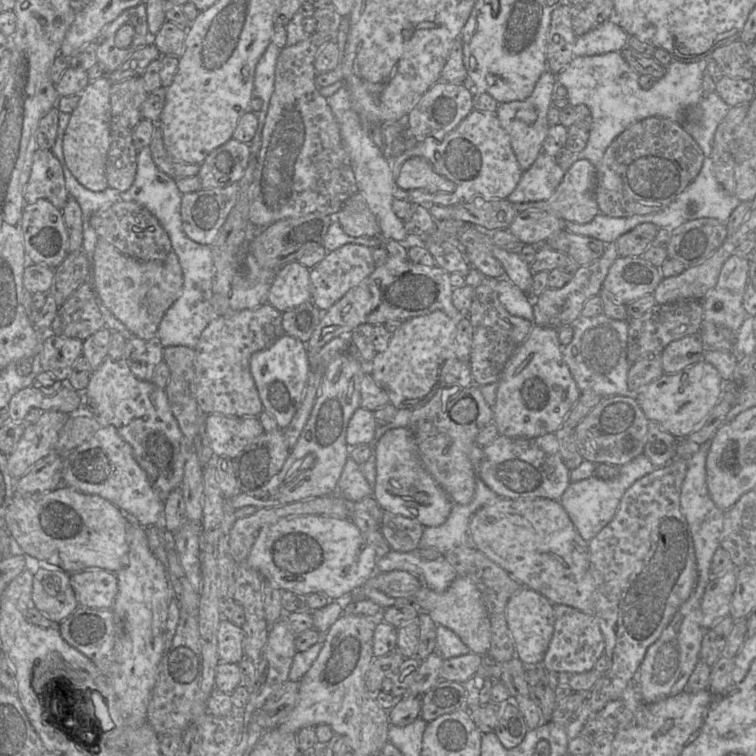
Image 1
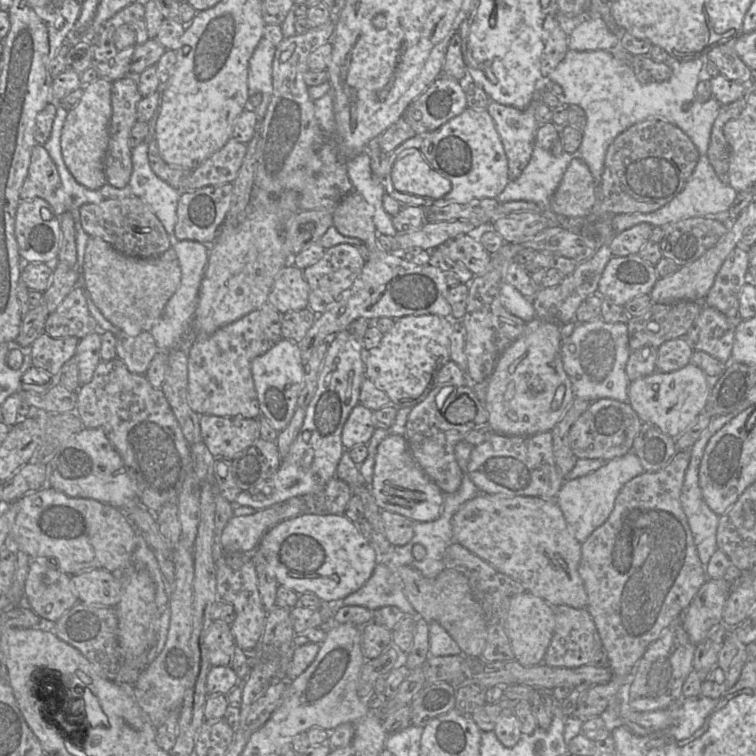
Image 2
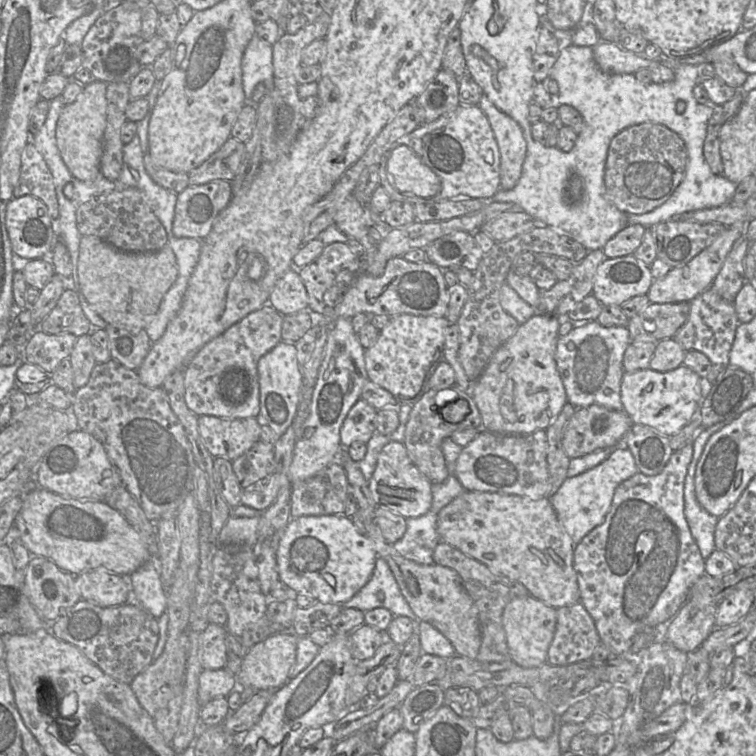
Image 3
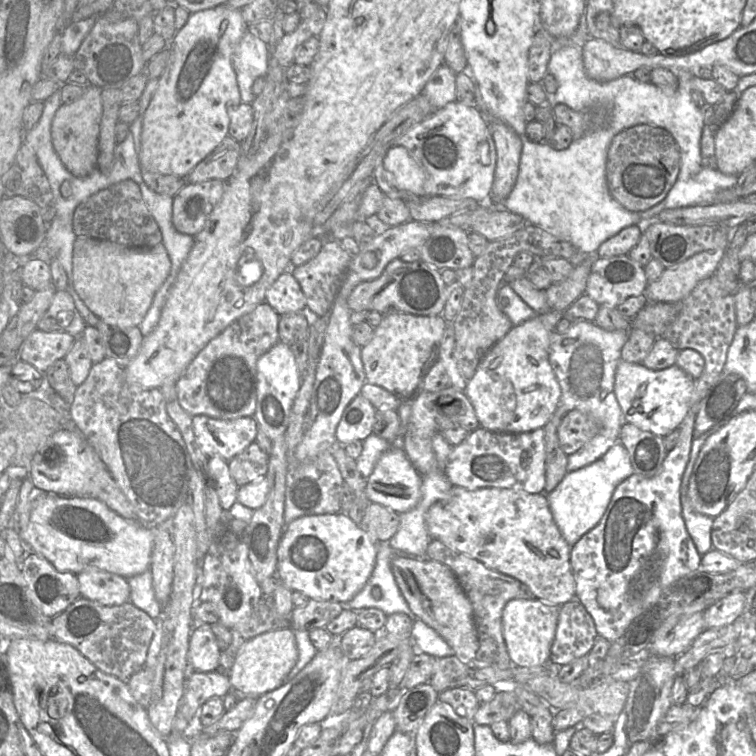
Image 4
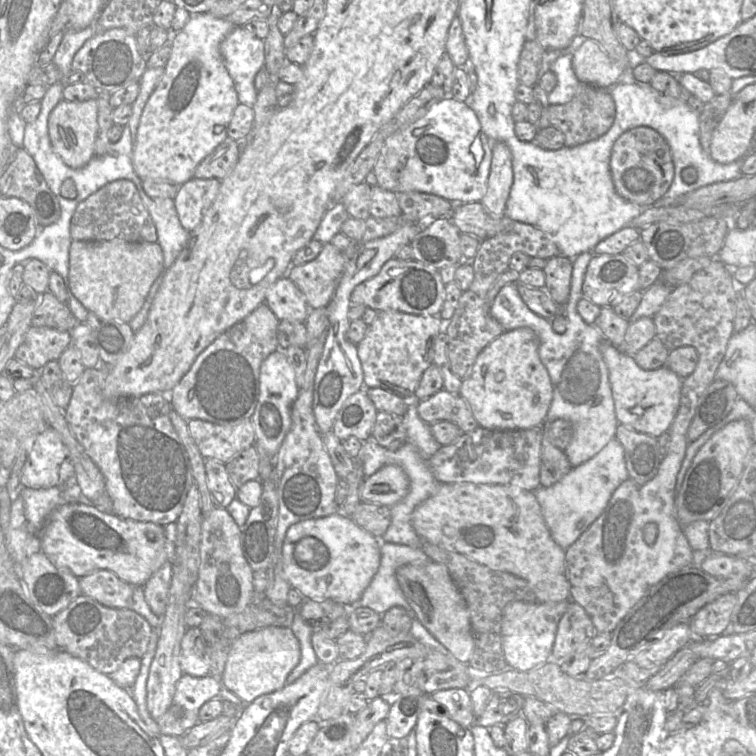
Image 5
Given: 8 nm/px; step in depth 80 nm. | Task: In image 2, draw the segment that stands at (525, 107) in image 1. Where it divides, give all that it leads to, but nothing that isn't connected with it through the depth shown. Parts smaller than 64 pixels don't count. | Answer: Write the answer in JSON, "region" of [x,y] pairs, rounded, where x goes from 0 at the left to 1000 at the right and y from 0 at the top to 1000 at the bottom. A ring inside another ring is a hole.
{"region":[[[710,131],[693,146],[649,134],[644,147],[663,184],[675,239],[683,238],[701,213],[709,185],[712,163],[708,157]]]}

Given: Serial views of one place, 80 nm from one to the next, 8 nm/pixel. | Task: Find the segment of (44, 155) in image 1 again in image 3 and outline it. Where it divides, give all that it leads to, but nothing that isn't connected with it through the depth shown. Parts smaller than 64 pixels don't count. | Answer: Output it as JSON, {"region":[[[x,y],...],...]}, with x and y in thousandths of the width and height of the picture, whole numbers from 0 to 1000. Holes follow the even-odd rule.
{"region":[[[38,188],[28,205],[28,224],[17,257],[20,262],[41,258],[54,265],[69,290],[78,287],[78,272],[69,229],[56,204]]]}

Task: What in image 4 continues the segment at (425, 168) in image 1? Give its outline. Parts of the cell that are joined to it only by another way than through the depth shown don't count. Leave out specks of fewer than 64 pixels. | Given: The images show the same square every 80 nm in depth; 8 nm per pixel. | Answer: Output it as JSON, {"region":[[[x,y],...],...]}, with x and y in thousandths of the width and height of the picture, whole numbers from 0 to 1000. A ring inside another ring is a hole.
{"region":[[[516,193],[509,198],[511,209],[511,237],[521,241],[522,245],[533,253],[545,253],[552,261],[571,261],[562,258],[561,243],[565,237],[565,229],[560,220],[553,216],[541,200],[533,193]]]}

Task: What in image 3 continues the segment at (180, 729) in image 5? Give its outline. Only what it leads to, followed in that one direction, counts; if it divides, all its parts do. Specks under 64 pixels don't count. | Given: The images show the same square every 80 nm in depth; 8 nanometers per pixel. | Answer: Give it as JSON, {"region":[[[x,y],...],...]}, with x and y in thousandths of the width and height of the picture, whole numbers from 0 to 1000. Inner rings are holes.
{"region":[[[298,884],[269,886],[263,896],[262,923],[270,933],[287,922],[300,922],[312,909],[312,893]]]}

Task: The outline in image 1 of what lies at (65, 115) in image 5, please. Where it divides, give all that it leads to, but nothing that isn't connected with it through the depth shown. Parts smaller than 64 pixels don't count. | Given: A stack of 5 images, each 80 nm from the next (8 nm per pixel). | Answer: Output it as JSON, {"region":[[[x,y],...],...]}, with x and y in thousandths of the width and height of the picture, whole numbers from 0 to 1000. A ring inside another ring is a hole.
{"region":[[[143,102],[120,107],[104,124],[106,131],[83,181],[83,201],[87,218],[103,241],[126,254],[140,251],[140,210],[147,192],[147,115]]]}

